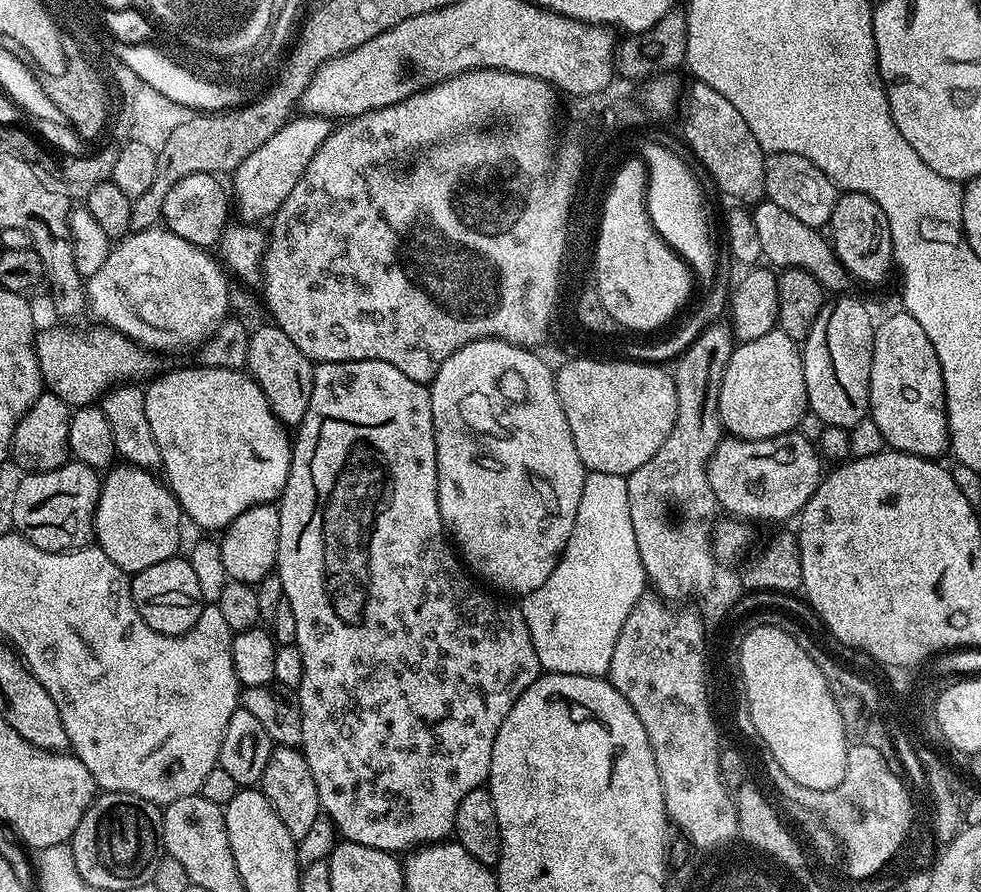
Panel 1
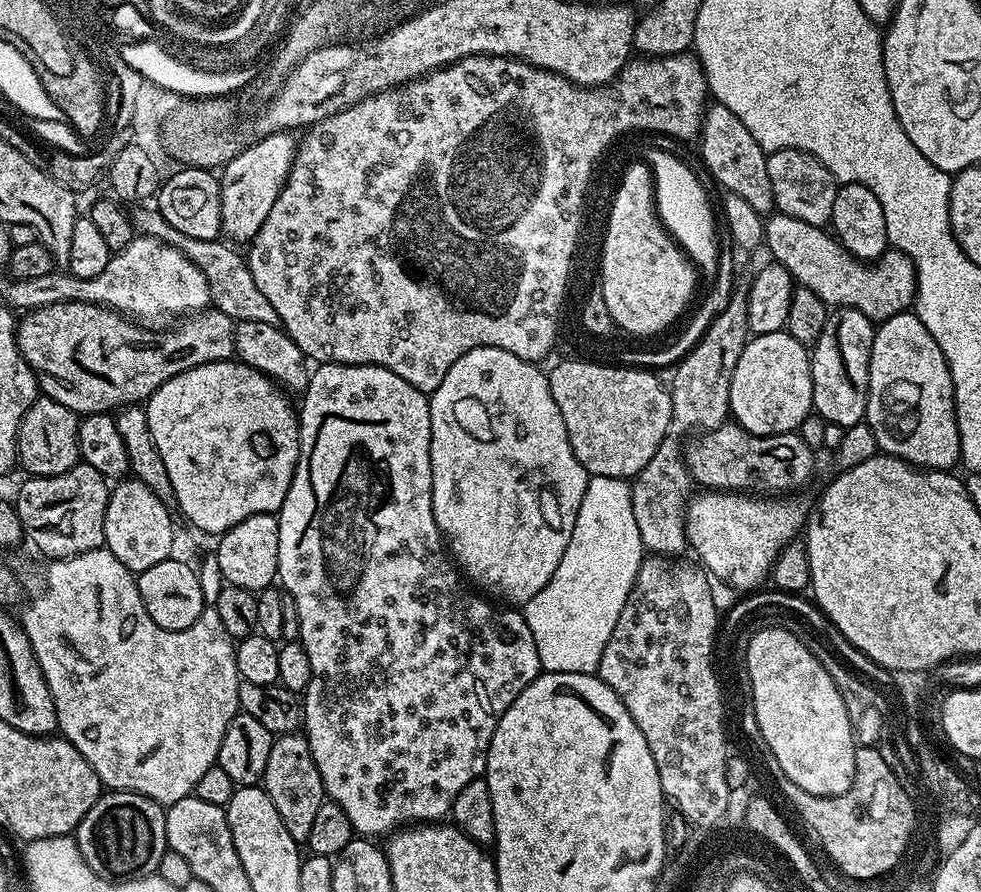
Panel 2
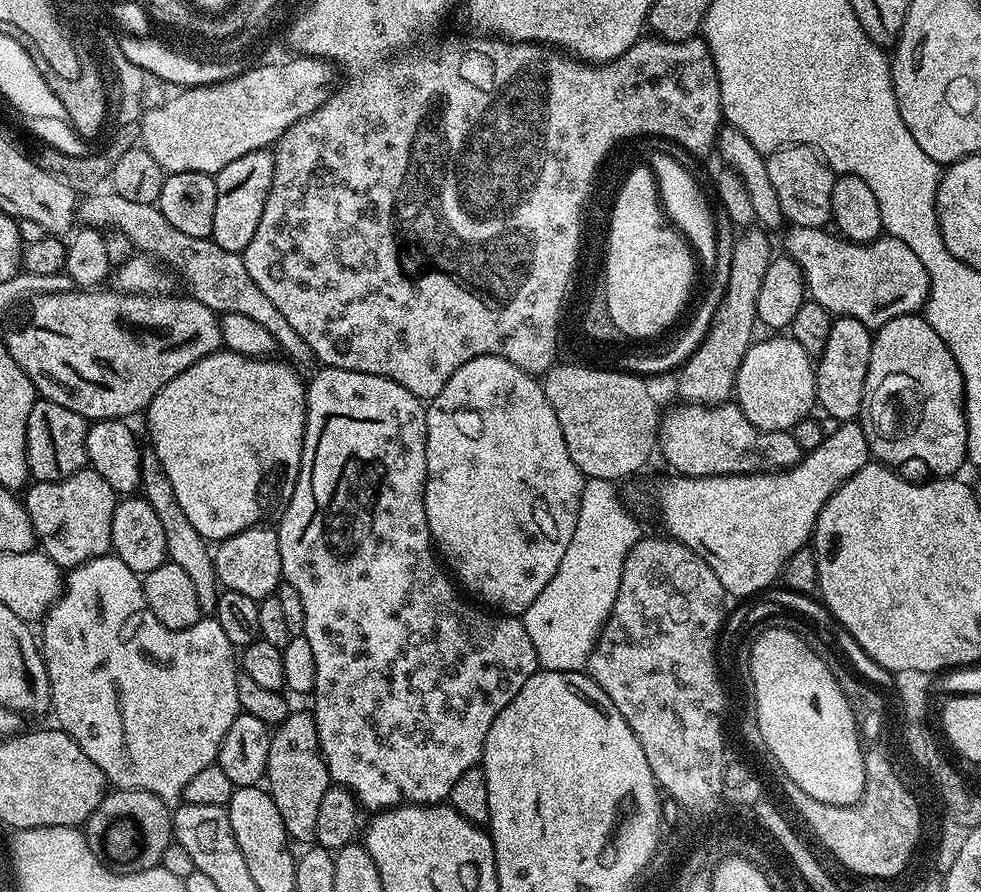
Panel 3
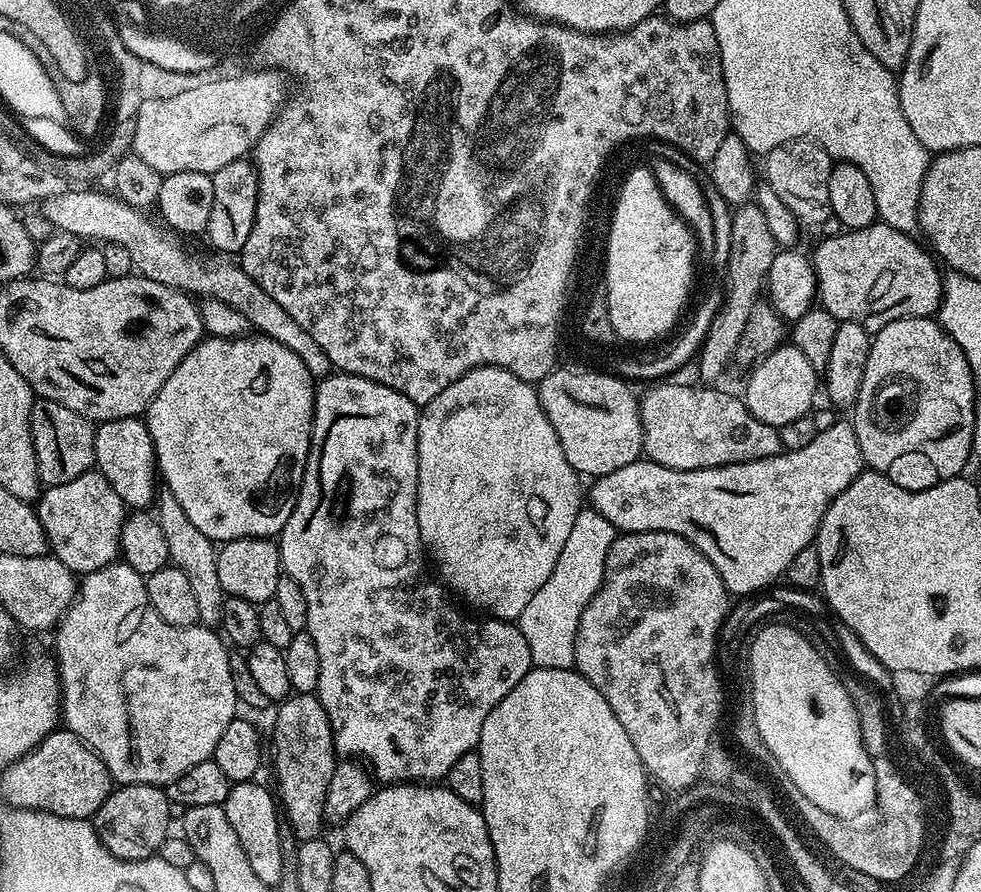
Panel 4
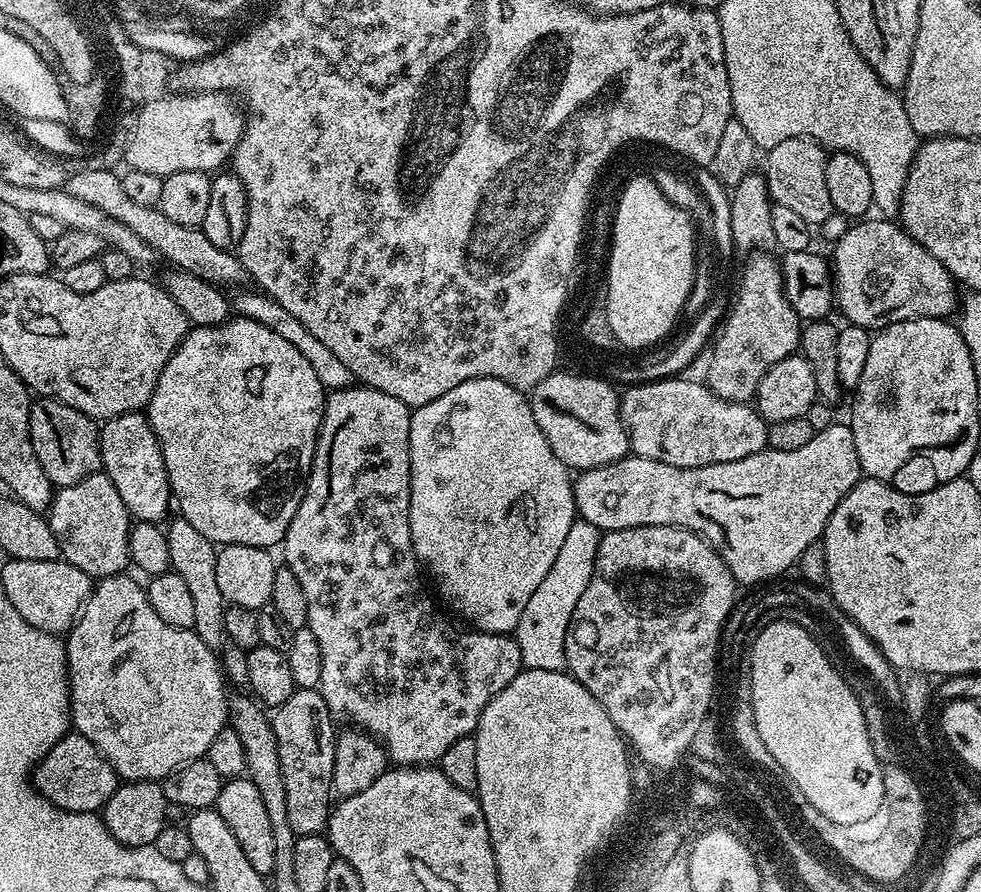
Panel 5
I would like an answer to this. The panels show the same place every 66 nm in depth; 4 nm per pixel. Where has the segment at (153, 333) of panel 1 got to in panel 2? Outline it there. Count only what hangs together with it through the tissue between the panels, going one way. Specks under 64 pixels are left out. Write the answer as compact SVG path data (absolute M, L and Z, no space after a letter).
M137 235L125 248L106 262L106 270L98 278L80 280L64 270L53 270L42 278L13 279L2 296L3 303L27 314L51 304L83 300L111 308L144 326L156 326L167 316L183 318L193 312L205 311L212 304L210 286L202 273L176 249L149 236Z

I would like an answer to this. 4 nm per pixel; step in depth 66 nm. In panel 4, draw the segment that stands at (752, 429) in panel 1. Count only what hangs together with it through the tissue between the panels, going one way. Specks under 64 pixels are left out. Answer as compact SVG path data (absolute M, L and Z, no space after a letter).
M793 343L781 344L749 372L752 373L744 384L742 399L750 414L758 418L758 422L766 422L772 428L779 429L786 426L786 422L794 422L794 418L802 418L813 411L817 403L815 400L816 388L818 392L818 371Z

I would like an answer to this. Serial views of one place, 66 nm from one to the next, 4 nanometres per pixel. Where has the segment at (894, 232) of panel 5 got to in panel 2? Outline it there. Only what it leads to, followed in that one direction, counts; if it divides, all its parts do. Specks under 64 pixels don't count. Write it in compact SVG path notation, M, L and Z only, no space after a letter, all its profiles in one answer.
M781 212L769 215L764 220L763 243L772 251L771 259L775 263L786 266L786 270L797 285L804 285L812 290L827 306L853 308L866 314L866 318L873 322L888 320L894 314L909 311L913 307L916 299L916 271L910 258L902 252L889 250L871 262L855 260L840 245L840 241L835 236L824 232L823 228L815 228L806 222L798 222L798 218L790 218Z

